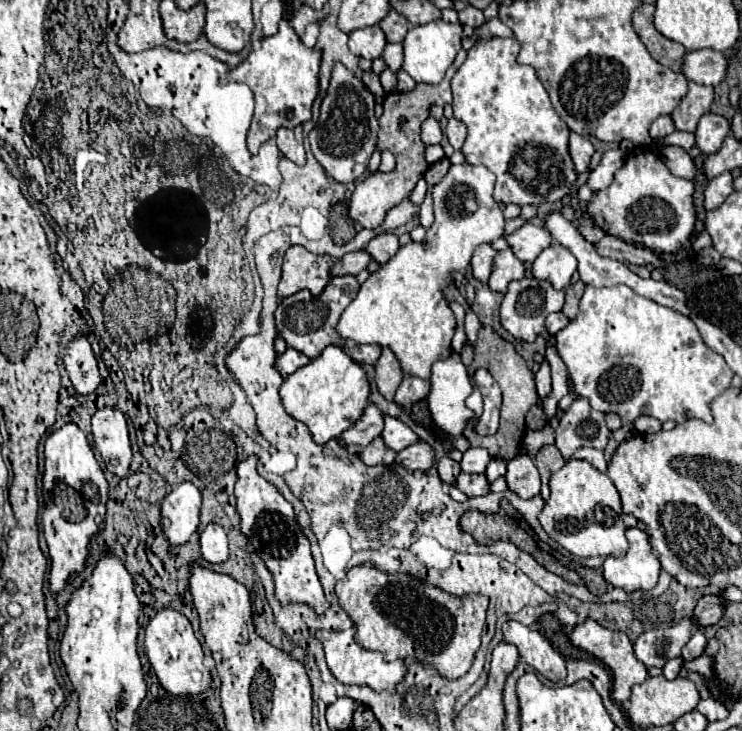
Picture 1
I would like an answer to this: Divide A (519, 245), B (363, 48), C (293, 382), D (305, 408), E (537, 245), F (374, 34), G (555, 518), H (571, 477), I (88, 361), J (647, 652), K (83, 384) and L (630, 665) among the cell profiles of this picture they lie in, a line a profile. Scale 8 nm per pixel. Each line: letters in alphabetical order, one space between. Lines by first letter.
A E
B F
C D
G H
I K
J
L

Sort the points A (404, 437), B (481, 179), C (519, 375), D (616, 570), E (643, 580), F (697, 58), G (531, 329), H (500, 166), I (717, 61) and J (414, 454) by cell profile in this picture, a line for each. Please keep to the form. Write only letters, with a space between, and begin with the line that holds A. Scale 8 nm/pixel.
A
B
C
D E
F I
G
H
J

